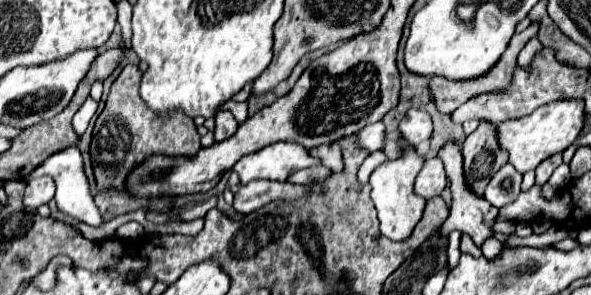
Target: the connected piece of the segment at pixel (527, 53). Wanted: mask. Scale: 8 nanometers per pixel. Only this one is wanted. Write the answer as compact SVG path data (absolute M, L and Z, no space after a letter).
M531 38L531 42L527 42L527 44L523 46L523 50L519 52L519 66L527 68L529 62L531 62L531 58L535 56L535 52L537 52L539 48L541 48L541 42L539 42L537 38Z

